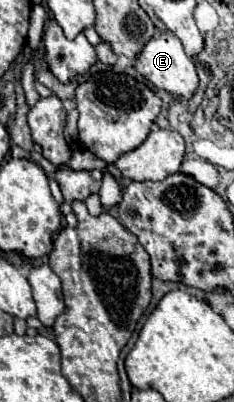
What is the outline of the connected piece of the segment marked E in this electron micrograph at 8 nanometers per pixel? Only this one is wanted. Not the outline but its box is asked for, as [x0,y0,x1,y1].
[134,30,198,98]

